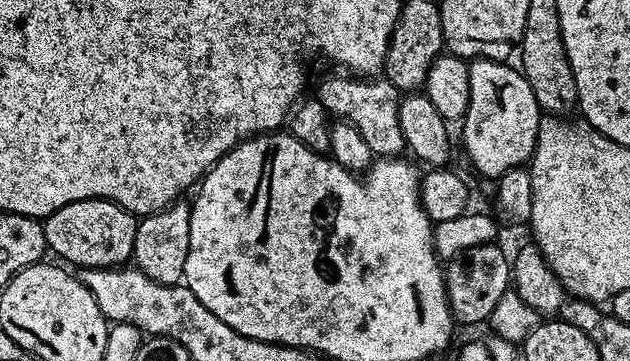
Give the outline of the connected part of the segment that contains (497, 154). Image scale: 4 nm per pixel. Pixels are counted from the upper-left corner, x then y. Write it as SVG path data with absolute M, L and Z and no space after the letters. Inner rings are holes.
M474 60L469 67L471 79L471 99L460 126L461 137L465 140L465 151L469 161L485 177L496 179L507 171L520 169L532 158L537 142L537 132L541 126L543 110L535 99L535 91L531 91L531 83L527 83L525 74L520 68L503 61Z

